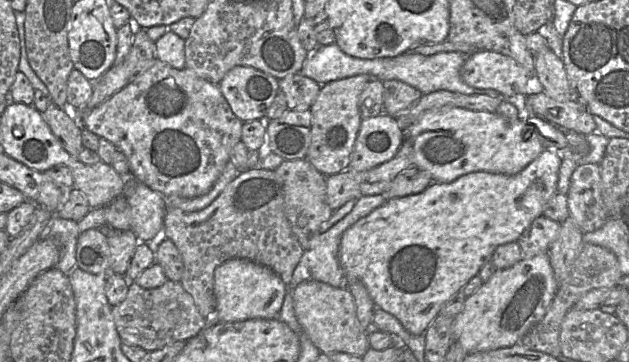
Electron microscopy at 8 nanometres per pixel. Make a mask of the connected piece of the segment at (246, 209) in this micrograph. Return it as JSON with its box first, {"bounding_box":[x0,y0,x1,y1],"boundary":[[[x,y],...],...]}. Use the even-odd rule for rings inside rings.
{"bounding_box":[163,167,304,317],"boundary":[[[260,167],[239,171],[238,175],[225,187],[219,196],[206,208],[196,212],[184,212],[178,208],[167,208],[163,233],[178,248],[184,272],[180,283],[189,293],[199,313],[204,317],[212,317],[216,311],[214,295],[215,269],[229,259],[240,258],[263,265],[275,272],[288,286],[298,265],[304,249],[293,233],[284,213],[284,192],[281,178],[275,170]]]}

